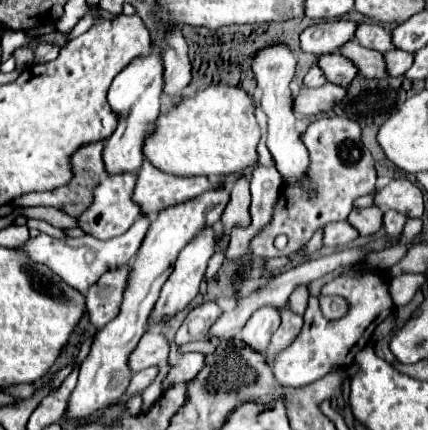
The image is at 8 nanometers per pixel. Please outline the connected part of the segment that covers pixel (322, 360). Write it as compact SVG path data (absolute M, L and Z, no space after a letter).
M364 274L360 278L334 278L322 286L322 294L348 294L348 314L340 320L326 320L320 312L318 298L310 298L302 332L274 362L274 378L282 386L308 386L336 368L350 366L354 354L370 340L370 330L380 324L394 308L388 294L388 278L380 274Z

